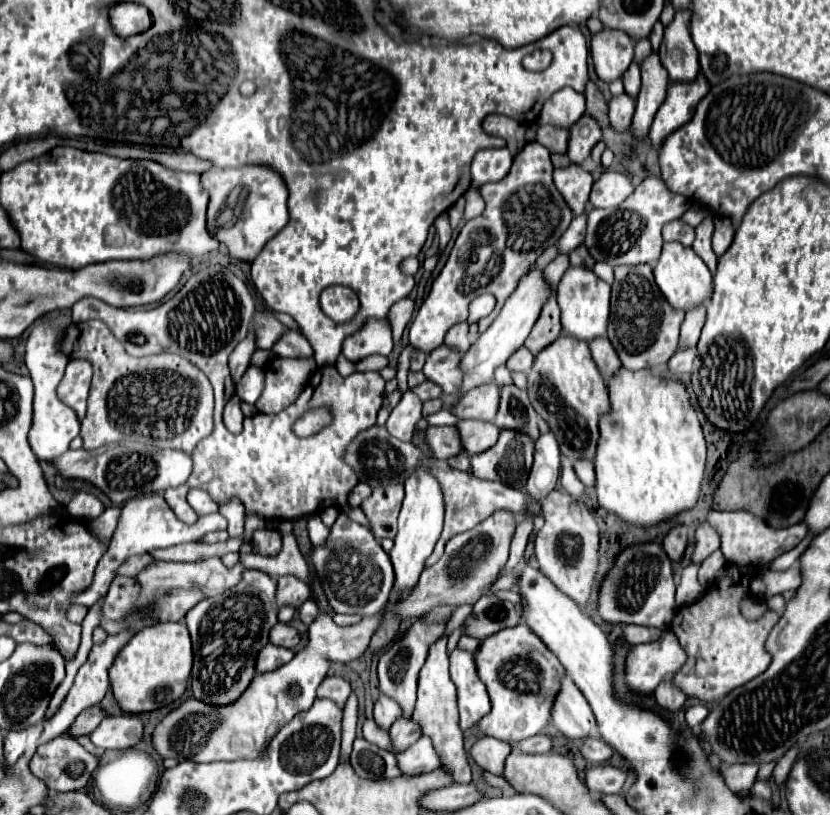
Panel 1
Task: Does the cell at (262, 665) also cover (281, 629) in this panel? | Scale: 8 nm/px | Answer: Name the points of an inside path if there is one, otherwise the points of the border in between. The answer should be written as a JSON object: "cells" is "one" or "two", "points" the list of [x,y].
{"cells":"two","points":[[270,642],[273,645],[288,647],[289,649],[296,651]]}

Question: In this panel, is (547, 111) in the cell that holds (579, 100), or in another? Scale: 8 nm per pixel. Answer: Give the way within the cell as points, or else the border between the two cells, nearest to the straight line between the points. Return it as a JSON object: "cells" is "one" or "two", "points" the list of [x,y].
{"cells":"one","points":[[563,103]]}

